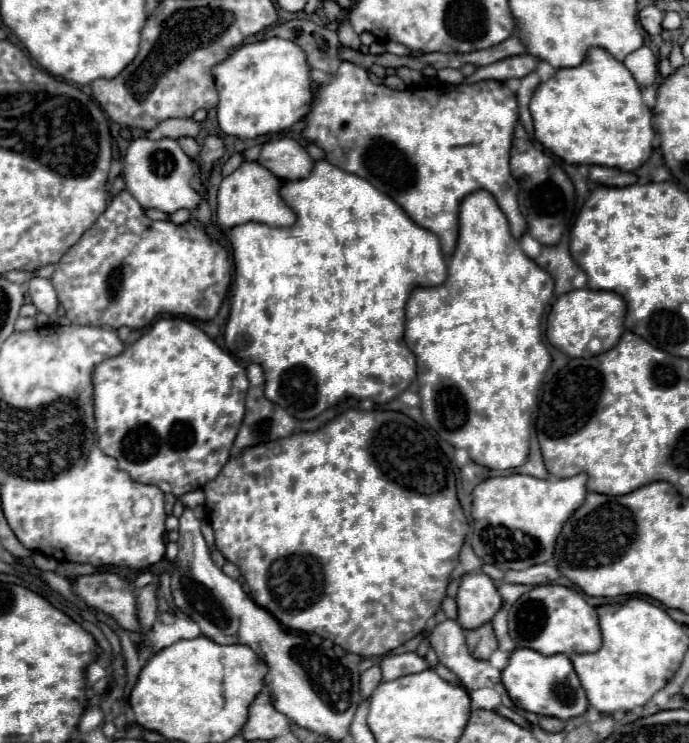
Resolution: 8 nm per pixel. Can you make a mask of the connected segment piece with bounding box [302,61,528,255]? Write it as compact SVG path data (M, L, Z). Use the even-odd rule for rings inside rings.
M342 61L330 75L328 85L316 85L312 91L314 101L304 119L302 137L322 147L332 165L364 177L376 189L390 195L414 223L436 233L442 241L440 245L444 255L450 255L456 247L460 201L478 189L486 189L494 195L516 239L520 239L520 235L528 229L518 209L516 179L510 175L510 143L518 121L518 103L516 95L506 87L506 83L488 79L474 85L408 87L398 91L386 87L384 83L372 83L366 69Z

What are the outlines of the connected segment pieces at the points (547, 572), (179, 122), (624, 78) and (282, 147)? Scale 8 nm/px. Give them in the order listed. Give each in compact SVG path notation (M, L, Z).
M532 565L522 571L506 571L504 583L520 583L520 585L542 585L542 583L552 583L558 579L558 571L552 565Z
M166 119L160 121L154 129L146 131L148 139L162 139L162 137L170 137L170 139L178 139L178 137L196 137L200 131L200 125L192 119Z
M590 47L578 67L558 69L548 81L540 83L532 95L530 113L534 119L536 141L570 165L604 165L620 171L634 171L652 153L652 113L642 103L640 87L632 73L602 47Z
M288 137L264 143L258 163L282 181L304 179L308 177L308 171L312 171L312 159L304 147Z

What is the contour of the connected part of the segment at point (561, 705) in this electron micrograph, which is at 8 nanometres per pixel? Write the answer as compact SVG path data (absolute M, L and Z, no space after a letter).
M516 647L510 653L508 665L502 669L502 683L516 707L536 715L550 715L566 721L582 715L588 707L586 693L566 655L542 655L528 647Z

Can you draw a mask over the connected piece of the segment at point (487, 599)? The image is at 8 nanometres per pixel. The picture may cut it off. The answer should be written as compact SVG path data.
M486 573L462 575L456 603L458 603L458 623L464 629L476 629L488 623L492 615L502 607L496 581Z

